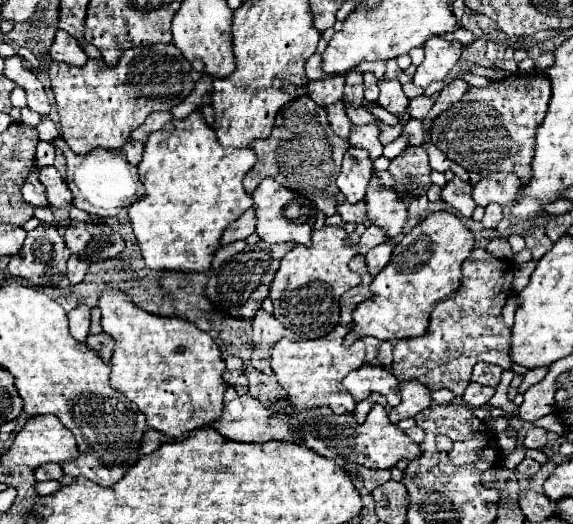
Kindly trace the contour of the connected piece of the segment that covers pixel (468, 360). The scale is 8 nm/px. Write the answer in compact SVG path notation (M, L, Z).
M473 249L469 259L461 265L461 271L461 287L433 309L427 333L423 337L395 341L391 371L399 381L415 379L431 391L445 387L455 395L461 395L469 385L471 369L477 363L495 363L503 369L511 369L511 331L503 323L501 309L511 295L515 265L511 261L495 259L487 249Z

